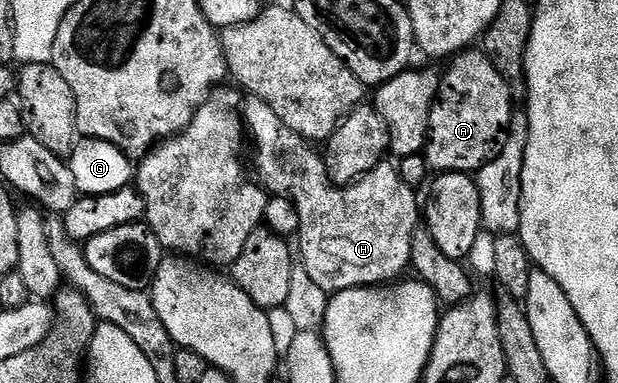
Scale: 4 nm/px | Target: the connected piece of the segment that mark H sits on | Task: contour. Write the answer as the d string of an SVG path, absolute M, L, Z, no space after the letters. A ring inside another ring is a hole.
M253 98L247 99L241 105L240 116L244 121L245 131L248 133L250 131L250 136L254 139L254 168L258 171L258 176L256 175L256 180L259 185L270 196L285 196L287 200L294 203L294 209L298 215L298 234L297 238L299 240L299 250L300 250L300 265L308 272L310 278L313 282L316 282L317 286L323 288L329 294L335 292L343 292L349 288L368 288L371 286L381 286L387 282L394 282L403 275L402 271L407 271L410 268L410 255L412 254L412 234L414 231L420 227L420 196L418 200L419 193L415 189L408 186L408 182L404 182L400 178L397 167L390 162L383 162L375 166L374 169L368 173L367 176L361 176L360 179L354 181L352 184L348 184L342 187L339 185L330 183L330 175L326 172L326 162L325 159L320 155L313 143L307 142L302 139L300 134L296 134L292 130L288 130L288 126L284 126L284 122L280 122L280 118L276 118L276 114L272 109L267 106L263 100L255 100Z

